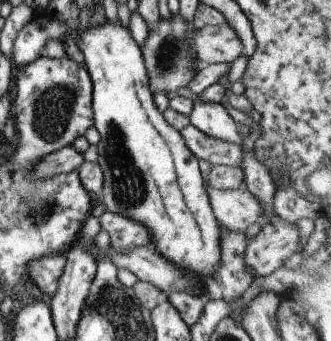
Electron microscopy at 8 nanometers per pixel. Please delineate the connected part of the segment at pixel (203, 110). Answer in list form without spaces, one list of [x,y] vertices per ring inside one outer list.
[[[194,99],[193,110],[188,117],[190,124],[205,132],[207,136],[242,146],[243,137],[238,130],[239,124],[227,112],[223,103]]]

